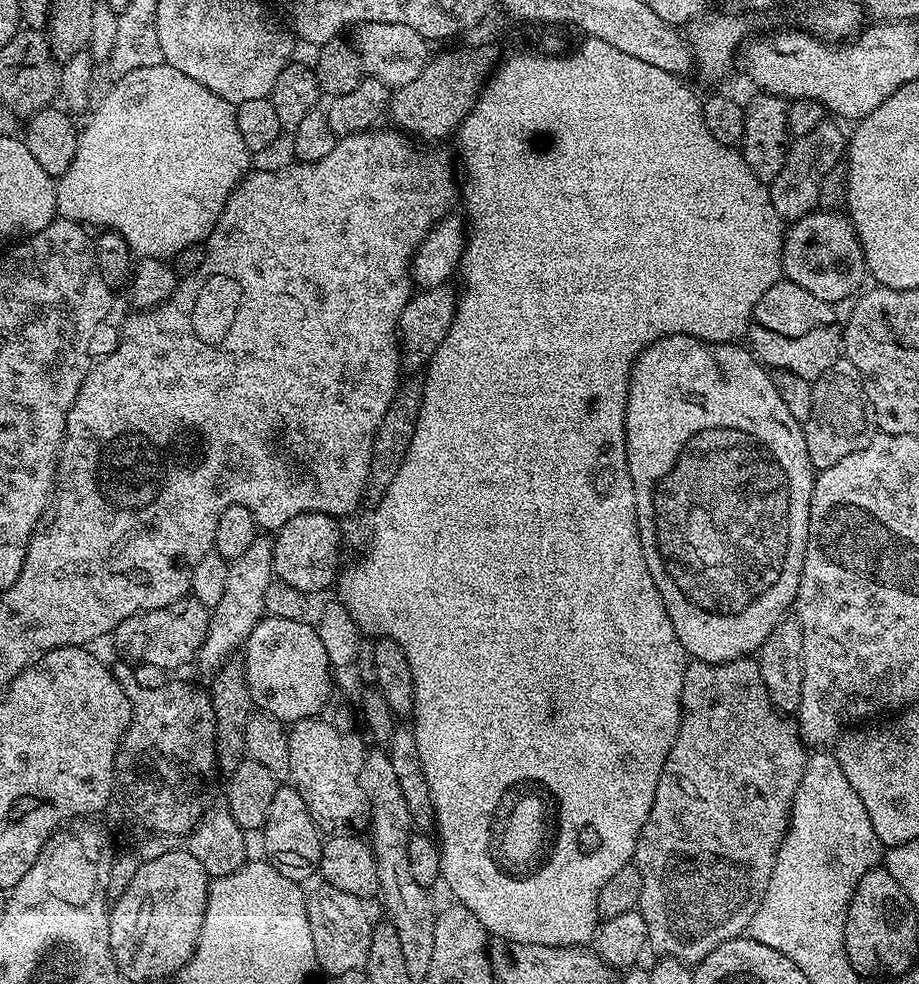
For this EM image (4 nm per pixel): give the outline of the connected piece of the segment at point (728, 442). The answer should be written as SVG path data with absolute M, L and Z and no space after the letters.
M664 336L654 341L645 352L632 363L632 381L628 387L628 401L626 402L626 418L624 419L624 433L626 434L626 454L628 455L628 469L630 478L634 482L634 498L636 499L636 521L640 531L642 542L642 554L646 558L646 566L650 570L650 578L654 578L654 586L658 586L658 594L662 594L662 602L666 606L666 614L670 614L670 622L674 626L674 634L678 634L678 642L682 642L685 653L692 660L701 660L707 664L725 664L731 660L742 660L759 653L760 647L770 638L770 634L776 629L776 625L785 619L784 612L796 603L800 575L802 574L802 562L806 554L806 542L808 541L808 519L810 518L810 494L812 493L812 481L814 469L810 462L810 454L806 450L806 438L804 437L804 425L798 423L791 416L790 410L778 398L778 390L774 390L769 369L756 359L755 355L747 347L739 348L739 343L731 344L707 344L693 336Z

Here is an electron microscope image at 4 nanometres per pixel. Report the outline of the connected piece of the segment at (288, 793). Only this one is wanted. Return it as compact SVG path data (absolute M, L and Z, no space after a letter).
M291 786L277 787L262 829L263 855L269 864L276 867L278 874L297 882L305 882L317 875L320 866L322 835L319 830L317 820L310 814L306 802L302 802L302 794L298 794L298 790Z

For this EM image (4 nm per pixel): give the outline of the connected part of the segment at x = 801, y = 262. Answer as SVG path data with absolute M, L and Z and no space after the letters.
M814 211L800 220L791 221L790 227L784 233L783 275L798 286L802 286L802 290L810 290L810 294L814 294L814 298L822 298L827 304L834 305L848 295L857 295L861 291L860 283L866 280L867 270L858 234L847 215L841 214L839 211Z

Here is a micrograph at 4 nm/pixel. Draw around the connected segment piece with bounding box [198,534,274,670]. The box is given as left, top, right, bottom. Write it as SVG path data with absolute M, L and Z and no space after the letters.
M258 534L254 538L254 542L250 542L246 554L242 554L242 558L229 563L226 574L226 594L222 594L222 602L218 602L218 606L211 609L206 638L200 647L198 664L201 664L202 667L215 670L224 665L235 653L232 651L236 647L237 651L247 641L258 621L264 619L266 613L263 602L266 588L274 579L272 542L271 535Z

